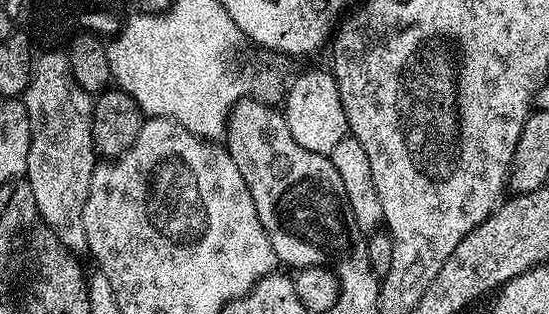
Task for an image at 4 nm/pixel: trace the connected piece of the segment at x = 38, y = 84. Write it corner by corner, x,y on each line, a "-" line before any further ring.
44,52
38,72
30,77
30,83
24,95
26,115
30,121
30,147
26,157
25,179
30,183
32,196
36,196
36,208
52,228
54,235
75,256
87,253
86,233
84,232
84,204
88,200
88,188
92,184
92,172
98,163
98,155
92,144
91,108
93,99
76,84
70,71
70,61
65,53

